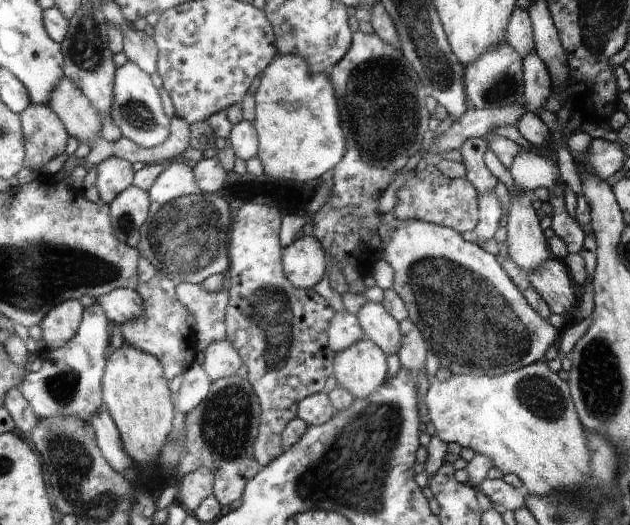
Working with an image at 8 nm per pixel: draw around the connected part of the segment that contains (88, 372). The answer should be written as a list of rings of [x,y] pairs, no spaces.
[[[91,305],[78,328],[78,334],[63,347],[45,349],[43,366],[37,373],[30,373],[21,386],[22,393],[41,418],[78,418],[91,424],[104,409],[102,380],[105,378],[105,357],[109,347],[109,318],[99,308]]]

